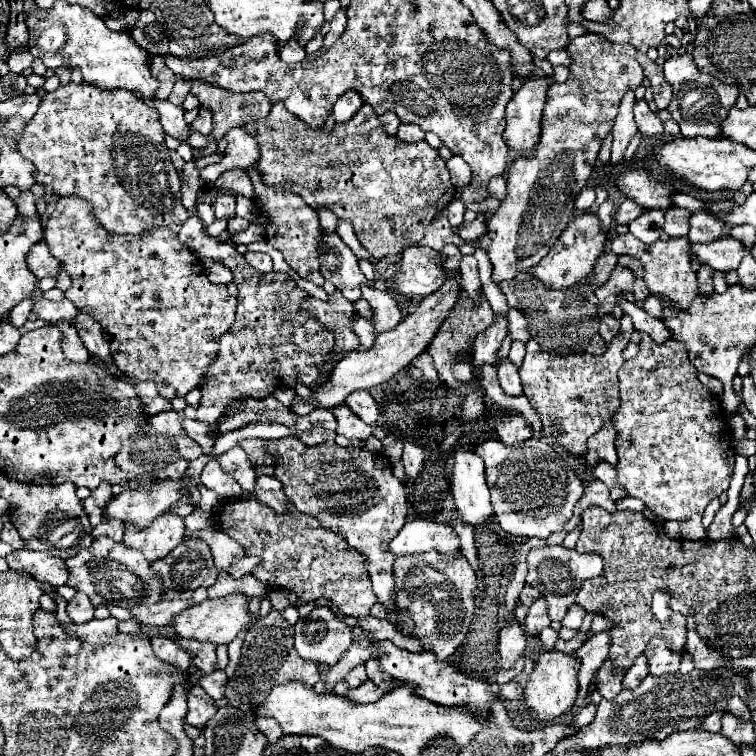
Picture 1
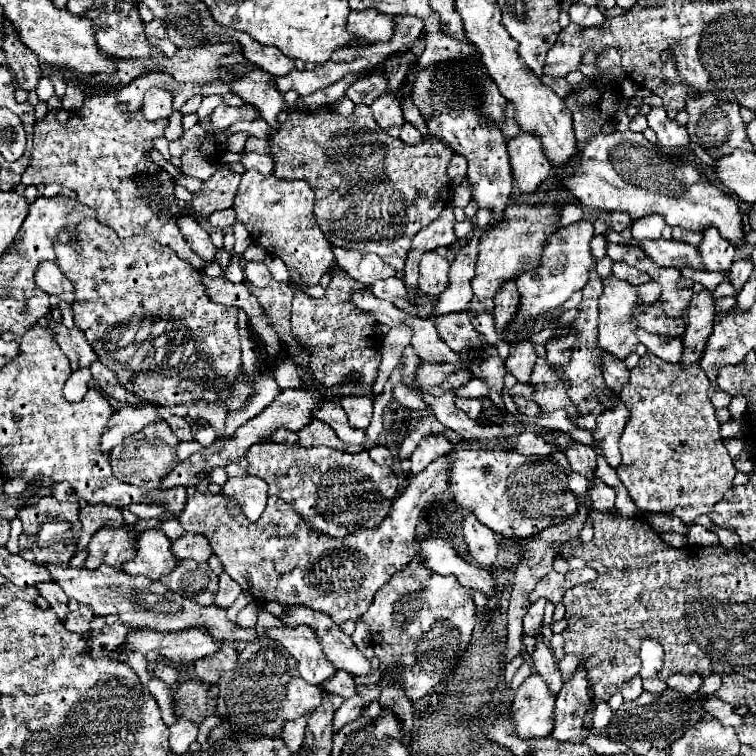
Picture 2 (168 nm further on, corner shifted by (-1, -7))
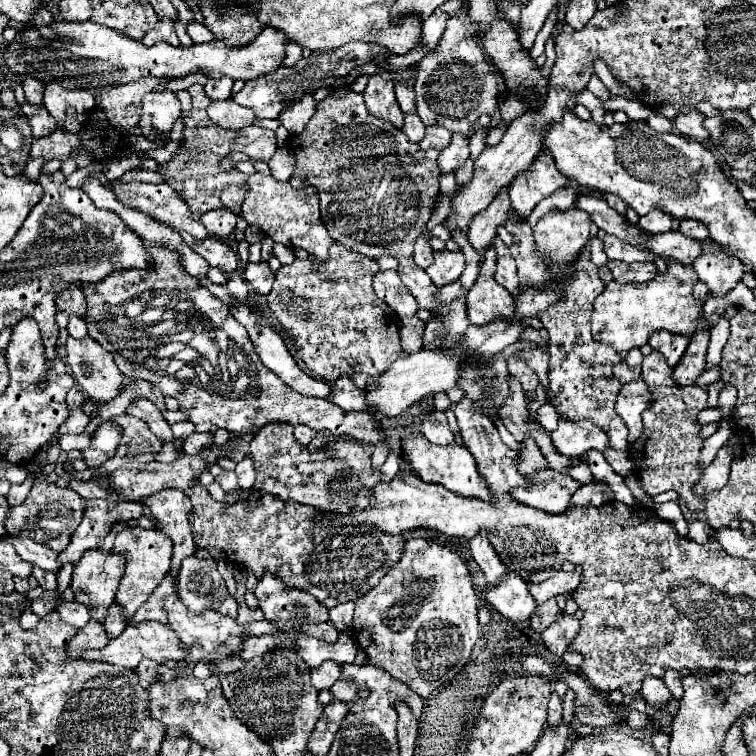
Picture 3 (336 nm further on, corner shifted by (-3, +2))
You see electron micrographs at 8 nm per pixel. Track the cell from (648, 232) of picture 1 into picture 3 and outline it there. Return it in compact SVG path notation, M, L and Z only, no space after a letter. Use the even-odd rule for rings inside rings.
M655 210L651 214L645 214L639 220L639 228L645 230L645 232L651 232L651 234L669 232L671 230L671 224L673 224L673 218L669 214L663 214L661 210Z

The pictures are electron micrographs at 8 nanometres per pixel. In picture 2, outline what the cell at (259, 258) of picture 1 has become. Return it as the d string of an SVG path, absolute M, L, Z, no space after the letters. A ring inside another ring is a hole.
M263 261L261 263L245 263L243 273L245 273L245 281L253 283L255 287L267 287L271 281L271 273Z

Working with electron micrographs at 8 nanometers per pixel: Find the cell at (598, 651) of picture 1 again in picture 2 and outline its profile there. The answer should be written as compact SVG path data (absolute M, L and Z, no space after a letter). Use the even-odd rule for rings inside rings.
M577 667L573 679L563 685L555 701L555 723L551 737L557 741L577 743L583 731L583 717L589 709L589 681L585 677L585 667Z

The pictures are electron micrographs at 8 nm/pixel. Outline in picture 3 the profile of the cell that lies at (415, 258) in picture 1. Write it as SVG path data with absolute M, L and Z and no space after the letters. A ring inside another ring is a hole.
M433 252L433 264L425 270L435 286L445 286L455 282L461 272L465 270L465 256L463 252Z

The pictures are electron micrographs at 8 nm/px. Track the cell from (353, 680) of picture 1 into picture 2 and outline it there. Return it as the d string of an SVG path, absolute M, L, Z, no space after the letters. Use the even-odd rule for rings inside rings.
M335 671L335 675L329 677L321 685L321 689L327 693L341 695L341 697L351 697L351 695L355 695L355 679L345 671Z

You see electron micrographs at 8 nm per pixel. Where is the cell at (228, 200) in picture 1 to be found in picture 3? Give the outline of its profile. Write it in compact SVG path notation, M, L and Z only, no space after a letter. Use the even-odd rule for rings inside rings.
M215 208L215 210L209 210L207 214L203 214L201 216L201 222L207 228L209 236L227 240L233 234L233 230L235 230L237 214L233 214L227 208Z

